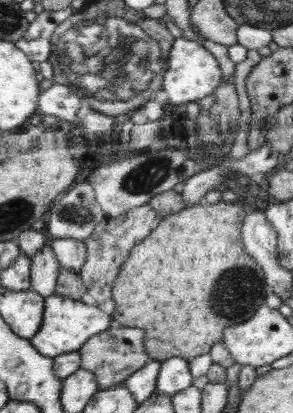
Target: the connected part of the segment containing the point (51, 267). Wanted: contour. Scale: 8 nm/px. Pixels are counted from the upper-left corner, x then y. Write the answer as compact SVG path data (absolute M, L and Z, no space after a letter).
M49 244L31 258L31 289L42 297L55 293L57 277L62 269Z

